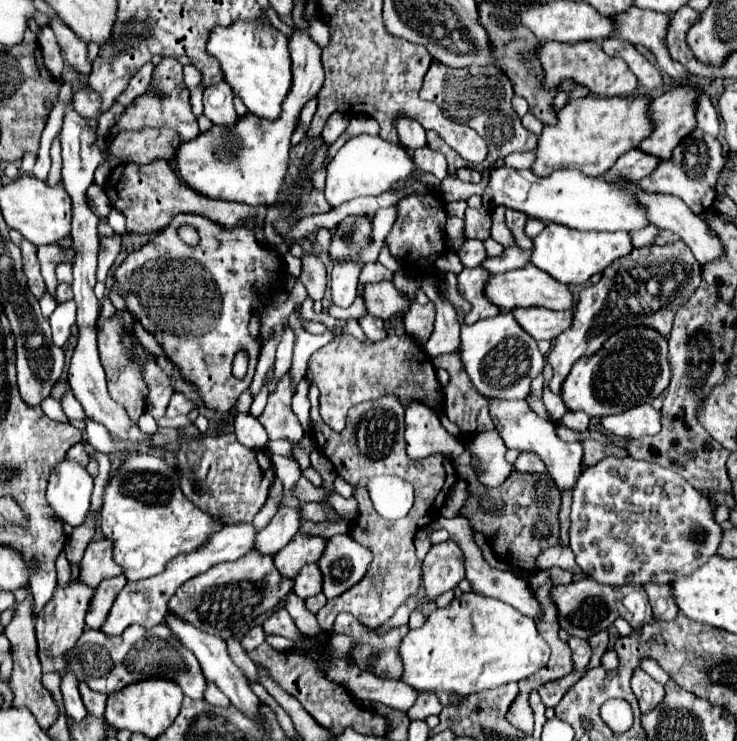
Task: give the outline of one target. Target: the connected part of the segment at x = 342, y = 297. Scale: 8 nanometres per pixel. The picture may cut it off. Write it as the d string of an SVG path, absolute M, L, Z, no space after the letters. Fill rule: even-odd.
M340 263L334 265L332 269L332 301L338 307L350 307L356 295L356 285L358 285L358 275L360 269L354 263Z

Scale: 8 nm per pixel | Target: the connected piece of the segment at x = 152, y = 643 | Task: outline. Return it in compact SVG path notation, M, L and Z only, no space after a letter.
M130 625L122 635L112 637L102 631L84 631L84 647L74 647L68 651L66 671L72 669L76 679L86 683L92 691L100 693L116 693L124 685L146 679L146 677L168 677L174 679L186 697L202 699L206 679L200 673L200 665L192 651L188 651L166 625L156 625L152 629L144 629L140 625Z

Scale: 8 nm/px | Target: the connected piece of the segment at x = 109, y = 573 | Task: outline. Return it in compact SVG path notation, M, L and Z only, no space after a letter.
M106 537L92 541L80 561L80 579L90 587L98 587L100 581L116 575L124 575L124 569L120 569L112 557L112 541Z

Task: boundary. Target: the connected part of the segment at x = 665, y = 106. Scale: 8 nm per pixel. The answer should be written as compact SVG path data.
M672 87L668 89L664 95L660 95L656 101L652 101L652 119L654 119L654 133L644 139L640 143L638 149L652 153L660 159L668 159L672 157L672 149L676 149L676 145L680 145L680 141L684 137L688 137L688 133L692 133L692 129L696 129L696 97L700 97L698 89L692 87Z

